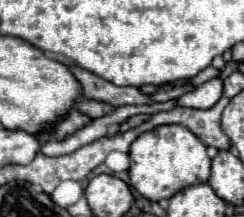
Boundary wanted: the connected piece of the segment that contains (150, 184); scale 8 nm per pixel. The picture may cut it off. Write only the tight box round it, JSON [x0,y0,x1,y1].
[129,125,211,201]

